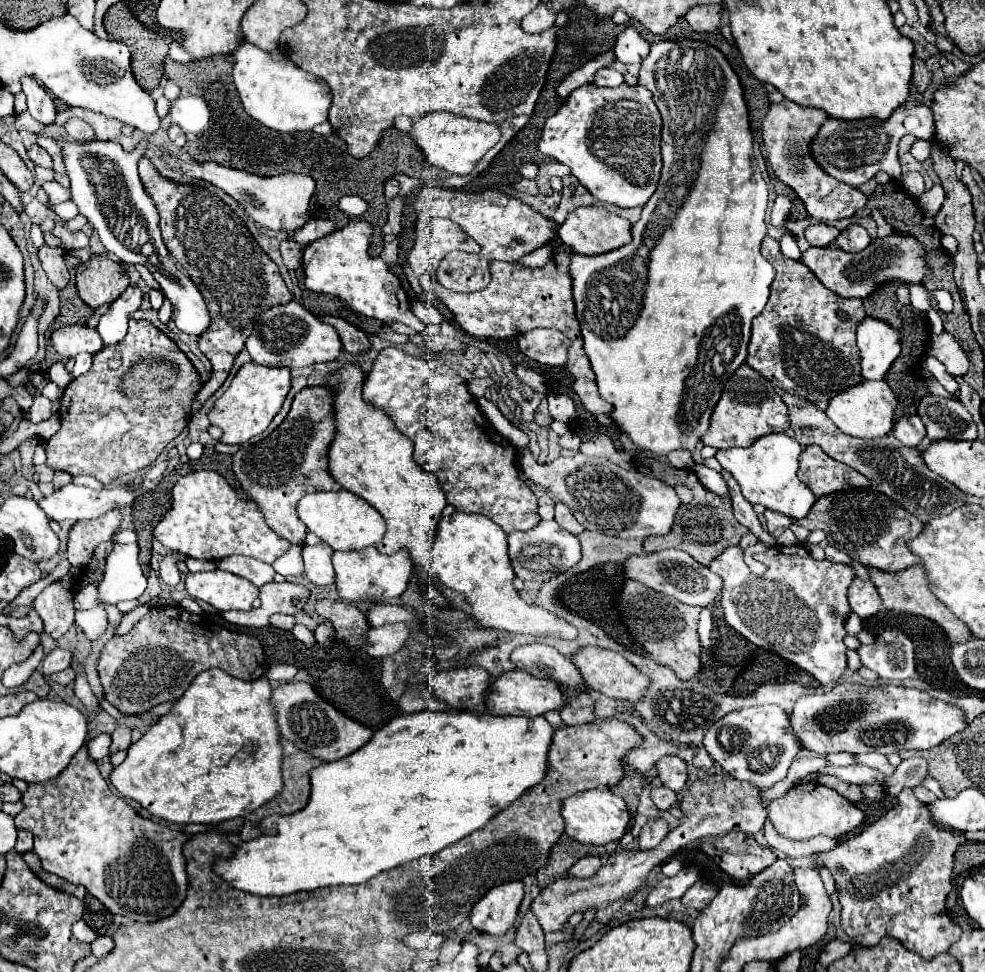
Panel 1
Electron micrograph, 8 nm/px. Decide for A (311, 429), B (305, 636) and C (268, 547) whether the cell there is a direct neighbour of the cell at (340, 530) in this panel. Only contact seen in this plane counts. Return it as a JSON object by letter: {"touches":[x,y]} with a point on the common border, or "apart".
{"A":{"touches":[303,496]},"B":"apart","C":"apart"}

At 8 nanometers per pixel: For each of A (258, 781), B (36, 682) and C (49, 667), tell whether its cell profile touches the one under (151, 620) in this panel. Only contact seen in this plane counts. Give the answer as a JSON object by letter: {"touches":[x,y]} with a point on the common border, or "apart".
{"A":{"touches":[223,671]},"B":"apart","C":"apart"}

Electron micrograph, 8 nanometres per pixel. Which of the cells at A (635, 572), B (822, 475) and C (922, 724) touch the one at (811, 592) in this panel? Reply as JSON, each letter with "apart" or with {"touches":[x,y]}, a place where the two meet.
{"A":{"touches":[721,579]},"B":"apart","C":{"touches":[837,682]}}

